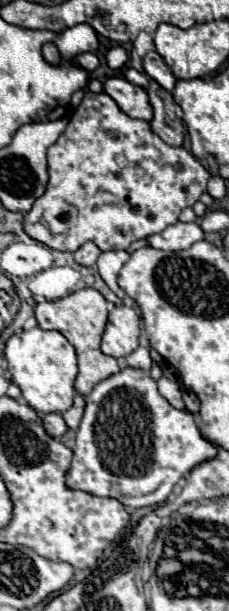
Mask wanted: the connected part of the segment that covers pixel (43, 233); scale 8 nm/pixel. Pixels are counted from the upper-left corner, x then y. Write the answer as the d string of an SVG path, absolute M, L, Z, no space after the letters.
M90 91L84 95L82 103L76 107L76 111L74 111L74 115L72 115L72 119L70 119L66 131L58 137L58 141L56 141L54 145L50 145L50 149L48 149L48 165L50 165L50 167L48 167L48 169L50 169L50 183L48 183L48 189L46 189L46 193L34 203L34 207L30 209L30 213L24 215L24 231L26 231L32 239L36 239L36 241L48 245L50 249L56 249L56 251L70 251L70 253L74 253L74 251L76 251L80 245L84 245L86 241L94 241L102 251L110 251L110 249L112 249L112 251L128 249L134 241L164 231L168 225L172 225L172 223L178 221L178 215L180 215L182 209L192 207L192 205L200 199L200 195L206 191L206 183L208 183L208 179L210 179L210 173L208 173L208 171L200 165L200 161L198 161L192 153L188 153L184 147L170 147L170 145L166 145L166 143L150 129L150 125L148 125L146 121L138 121L138 119L132 119L132 117L128 117L126 113L122 113L122 109L118 109L116 101L114 101L108 93L90 93Z

